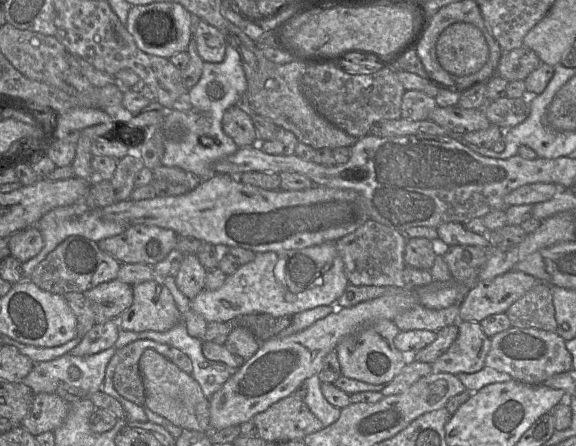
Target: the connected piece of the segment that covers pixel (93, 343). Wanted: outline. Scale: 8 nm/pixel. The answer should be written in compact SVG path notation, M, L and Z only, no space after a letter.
M116 320L95 324L82 338L81 342L70 351L73 356L89 356L115 345L119 325Z

